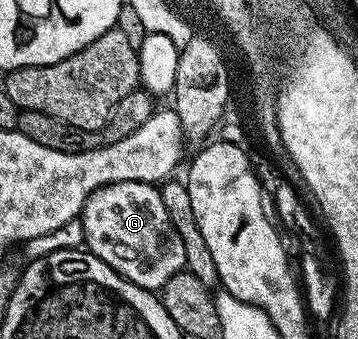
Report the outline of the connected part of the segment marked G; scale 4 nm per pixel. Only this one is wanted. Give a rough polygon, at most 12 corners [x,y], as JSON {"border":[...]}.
{"border":[[161,191],[88,196],[88,251],[152,292],[186,267]]}

